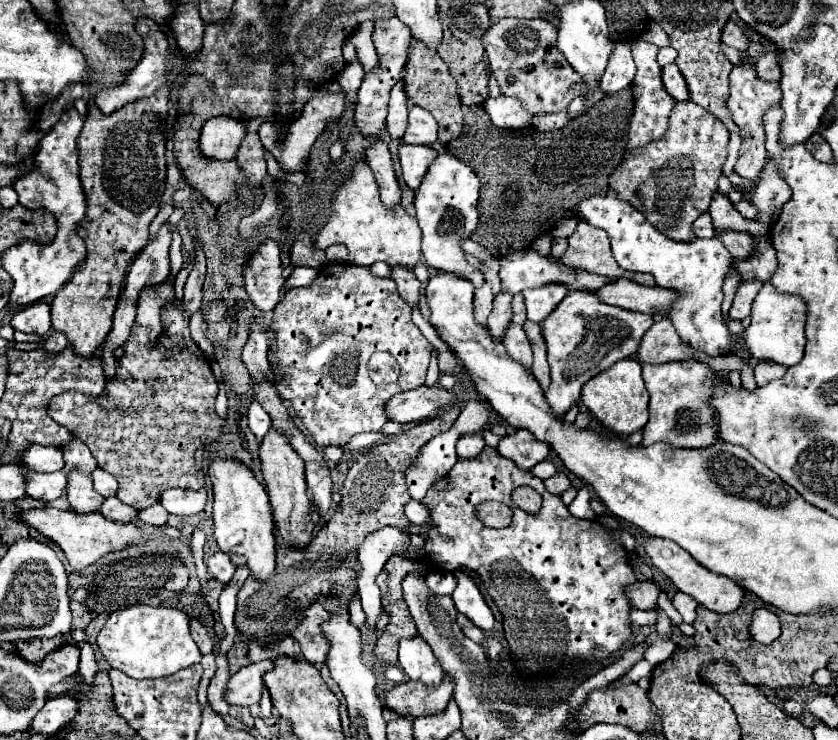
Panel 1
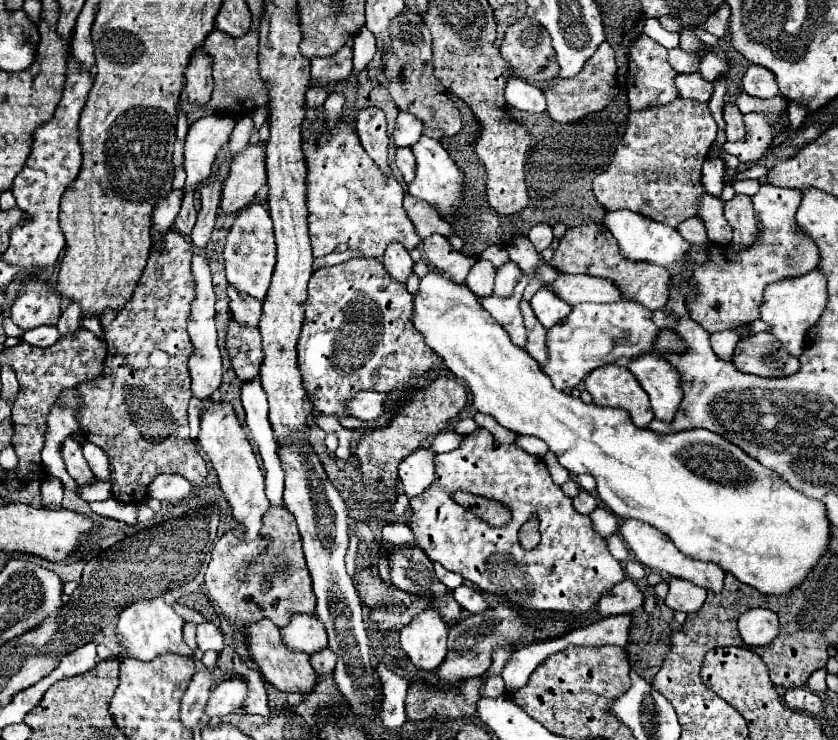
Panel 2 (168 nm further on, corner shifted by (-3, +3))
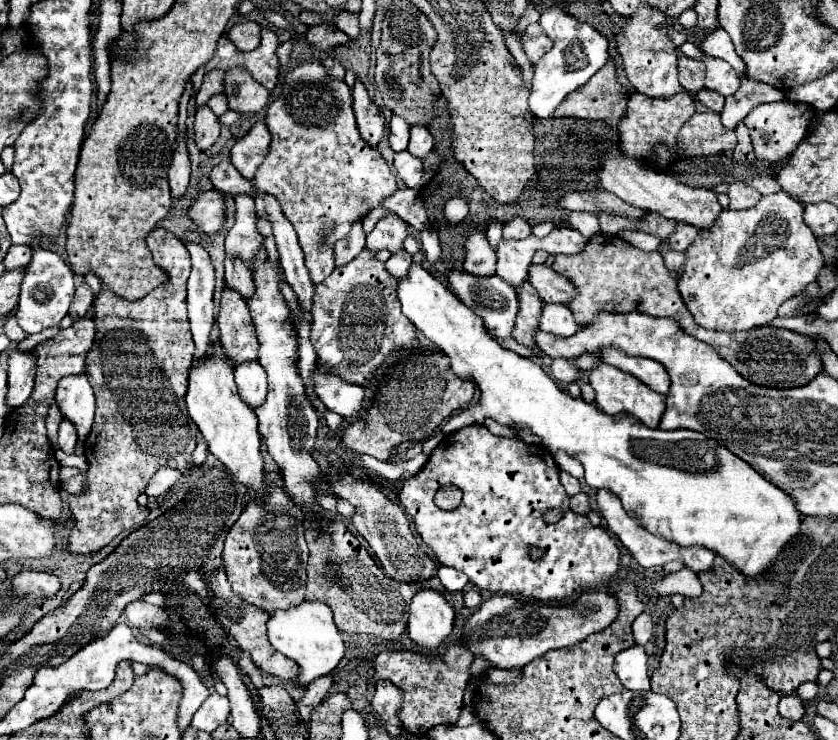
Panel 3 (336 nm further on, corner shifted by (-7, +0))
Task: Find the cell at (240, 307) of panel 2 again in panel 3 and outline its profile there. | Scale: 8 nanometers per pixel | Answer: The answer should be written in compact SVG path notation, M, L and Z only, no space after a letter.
M225 258L225 282L231 290L239 290L245 300L253 298L255 284L251 274L247 274L247 268L241 262L231 262L231 258Z

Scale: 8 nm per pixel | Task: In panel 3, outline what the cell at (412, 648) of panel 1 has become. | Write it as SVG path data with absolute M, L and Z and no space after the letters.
M421 590L409 606L409 638L425 652L437 652L449 640L455 624L455 612L445 596L435 590Z

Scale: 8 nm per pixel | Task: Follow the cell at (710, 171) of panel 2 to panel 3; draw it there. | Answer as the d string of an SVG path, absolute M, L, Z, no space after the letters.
M751 78L741 80L741 88L725 98L725 108L721 112L721 124L727 130L733 130L741 118L745 118L755 106L765 104L765 102L775 102L775 100L785 100L785 94L771 84L763 84Z

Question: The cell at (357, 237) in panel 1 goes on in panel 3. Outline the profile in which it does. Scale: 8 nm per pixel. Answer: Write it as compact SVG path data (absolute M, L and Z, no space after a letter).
M315 60L297 66L283 78L279 96L269 104L265 114L265 122L271 132L271 146L263 166L259 166L255 174L253 184L257 190L269 192L281 202L285 216L295 226L299 244L305 252L305 266L309 268L315 284L323 282L323 278L327 278L335 268L333 244L347 238L353 224L363 222L373 208L381 206L385 198L397 192L395 176L381 152L367 146L367 142L359 136L351 104L349 86L341 80L331 80L325 66Z

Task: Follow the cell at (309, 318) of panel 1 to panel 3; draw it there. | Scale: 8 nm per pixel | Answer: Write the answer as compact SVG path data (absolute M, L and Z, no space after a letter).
M363 250L353 262L335 268L323 282L315 284L311 316L309 340L317 352L319 368L349 384L371 384L385 364L413 356L419 346L417 328L401 312L397 280L369 250Z

